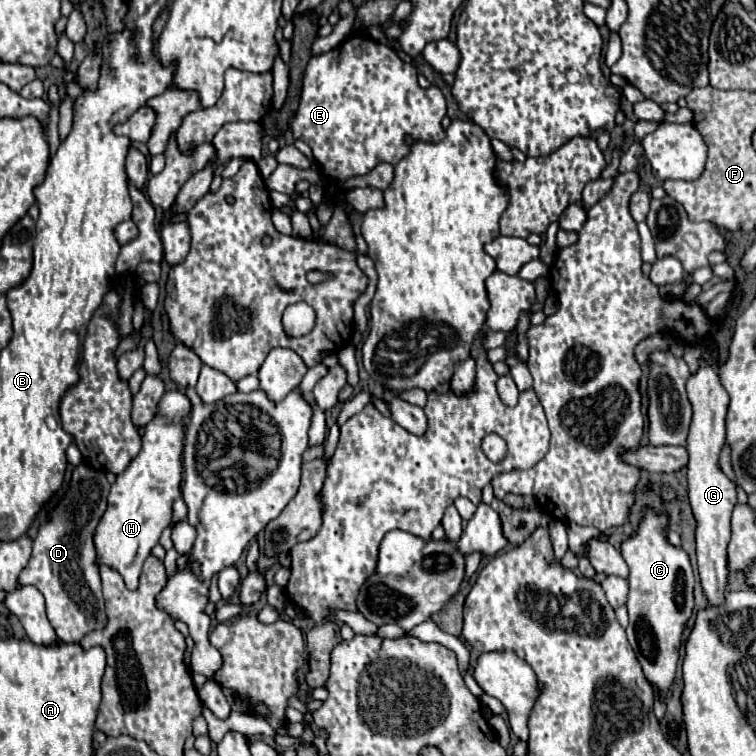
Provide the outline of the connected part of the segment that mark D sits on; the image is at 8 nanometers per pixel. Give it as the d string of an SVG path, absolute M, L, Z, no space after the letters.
M85 464L77 466L59 508L53 510L49 524L39 528L39 534L33 542L31 560L17 580L19 588L35 586L45 596L47 618L59 640L65 644L79 644L87 632L101 630L107 624L99 566L95 564L93 546L93 532L107 508L107 496L109 482L105 474Z

